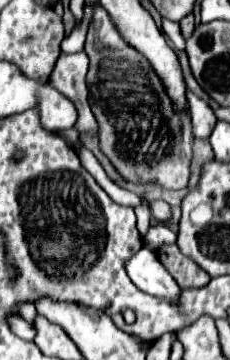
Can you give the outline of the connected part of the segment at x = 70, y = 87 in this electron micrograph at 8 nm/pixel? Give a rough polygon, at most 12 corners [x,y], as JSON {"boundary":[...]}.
{"boundary":[[61,52],[49,80],[79,110],[79,132],[97,132],[87,102],[89,56]]}

